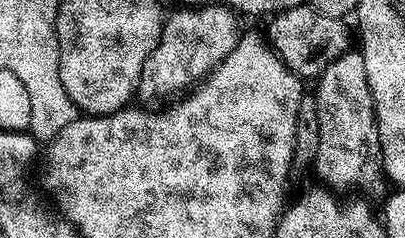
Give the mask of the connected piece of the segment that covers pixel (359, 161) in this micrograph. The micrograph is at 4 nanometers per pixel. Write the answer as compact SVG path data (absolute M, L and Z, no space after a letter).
M347 49L346 53L332 60L332 64L318 75L316 85L318 90L313 91L313 96L316 116L320 120L320 144L316 148L312 169L326 181L323 183L334 188L338 185L359 186L366 190L373 182L383 181L380 136L361 49Z

